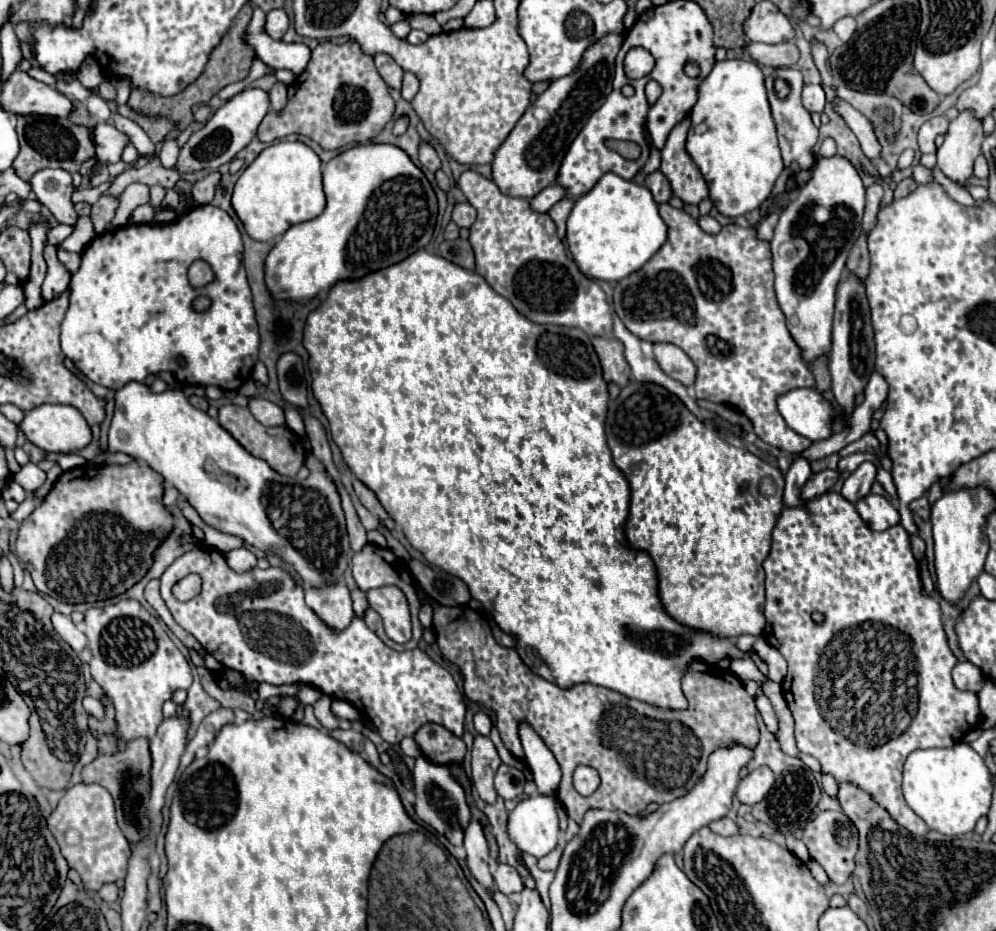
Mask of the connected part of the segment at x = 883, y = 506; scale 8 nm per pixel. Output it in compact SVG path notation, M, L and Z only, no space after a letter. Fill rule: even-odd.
M866 495L862 499L858 499L856 509L860 513L860 517L866 521L868 527L872 527L874 531L884 531L886 527L892 527L900 521L898 511L894 509L894 505L884 499L882 495Z

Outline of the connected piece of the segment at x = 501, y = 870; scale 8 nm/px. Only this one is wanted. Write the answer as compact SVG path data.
M500 863L498 869L496 869L496 873L494 873L494 881L496 881L498 891L502 891L504 895L520 893L520 891L524 889L522 877L520 877L520 873L518 873L512 865L504 865L504 863Z

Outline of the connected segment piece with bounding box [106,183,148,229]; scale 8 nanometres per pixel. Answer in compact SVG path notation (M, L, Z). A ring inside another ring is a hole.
M132 183L126 187L126 191L120 195L120 207L116 211L116 217L108 223L106 229L110 227L124 227L128 223L130 213L134 211L136 205L148 203L148 187L142 183Z

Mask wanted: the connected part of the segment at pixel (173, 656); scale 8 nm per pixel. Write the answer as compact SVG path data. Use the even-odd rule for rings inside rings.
M122 599L104 609L88 609L84 623L92 651L90 673L116 711L116 731L98 739L98 753L114 755L114 751L122 751L126 743L138 737L154 737L154 731L164 719L162 703L172 699L174 691L192 685L192 671L156 617L134 599Z

